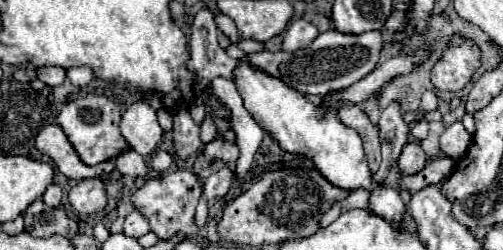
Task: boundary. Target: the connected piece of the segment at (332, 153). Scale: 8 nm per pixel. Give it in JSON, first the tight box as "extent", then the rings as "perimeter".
{"extent":[234,65,406,223],"perimeter":[[[240,65],[240,69],[236,69],[234,81],[240,89],[240,95],[244,97],[244,105],[248,105],[248,111],[256,117],[260,127],[280,143],[284,151],[306,155],[316,165],[316,169],[340,189],[354,191],[366,187],[370,191],[368,209],[372,209],[372,213],[380,213],[380,217],[388,217],[388,221],[402,223],[406,207],[398,191],[372,183],[372,173],[362,151],[360,135],[346,127],[334,109],[328,113],[328,117],[324,117],[324,121],[320,121],[320,117],[316,117],[316,105],[312,105],[302,93],[288,89],[288,85],[276,81],[276,77],[268,77],[268,73],[256,73],[256,69],[250,65]]]}

